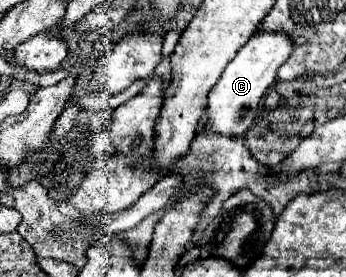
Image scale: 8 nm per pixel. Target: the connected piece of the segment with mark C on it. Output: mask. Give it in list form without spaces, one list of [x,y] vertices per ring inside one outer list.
[[[257,30],[247,44],[237,52],[237,56],[227,64],[219,82],[209,92],[209,108],[205,124],[223,136],[243,136],[255,122],[259,104],[269,90],[269,86],[277,80],[279,66],[291,56],[293,40],[285,32],[267,32]]]

